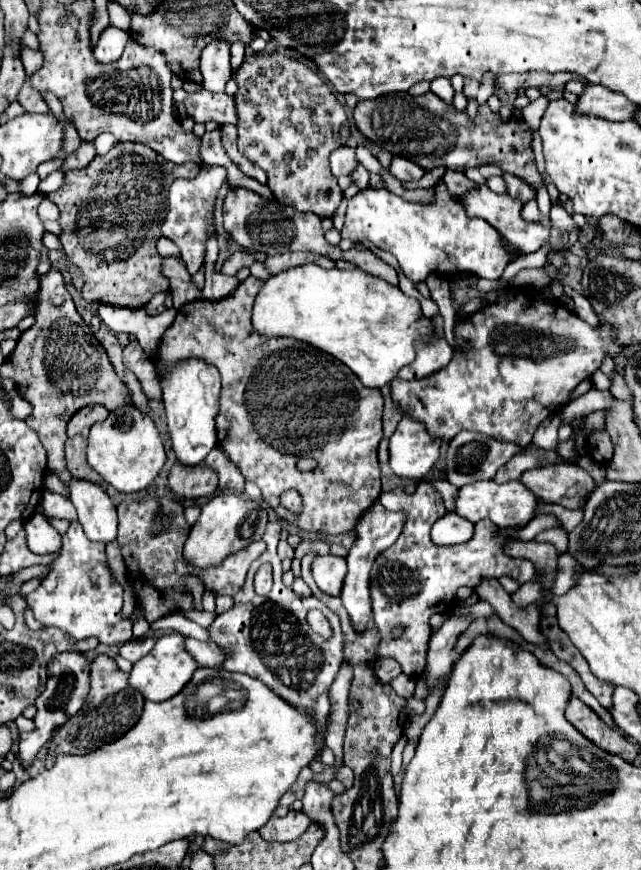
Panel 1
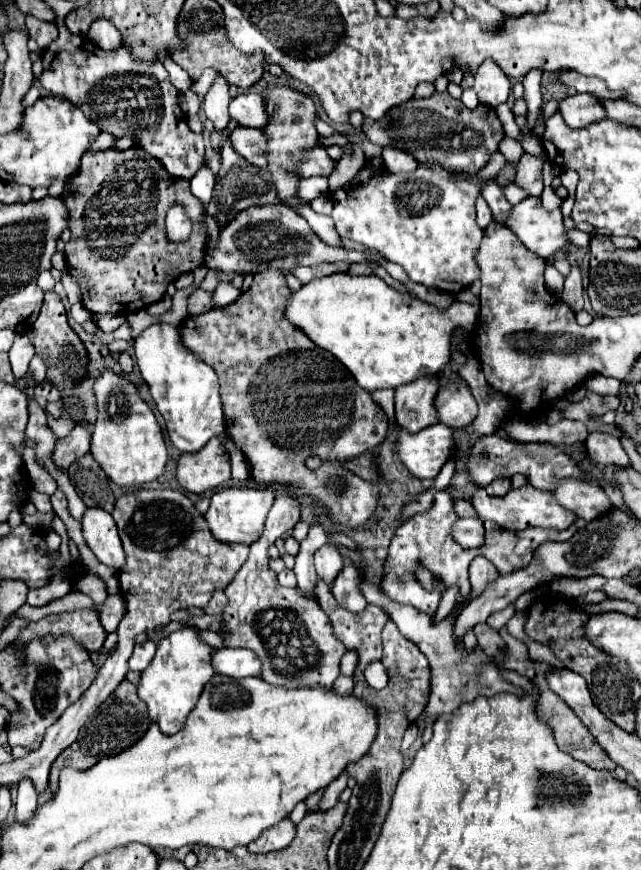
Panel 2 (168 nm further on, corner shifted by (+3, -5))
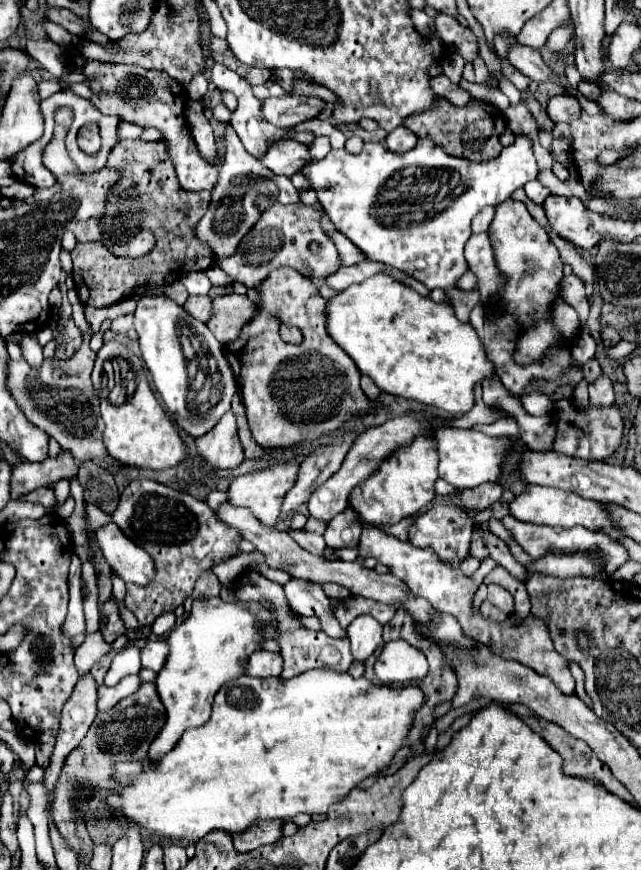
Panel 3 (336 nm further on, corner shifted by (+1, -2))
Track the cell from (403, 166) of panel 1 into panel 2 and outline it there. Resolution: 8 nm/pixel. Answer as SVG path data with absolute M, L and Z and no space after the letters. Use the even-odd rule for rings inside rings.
M384 147L382 159L384 159L386 169L392 173L408 173L418 167L418 163L416 163L416 159L412 159L412 155L398 151L398 149L392 149L392 147Z

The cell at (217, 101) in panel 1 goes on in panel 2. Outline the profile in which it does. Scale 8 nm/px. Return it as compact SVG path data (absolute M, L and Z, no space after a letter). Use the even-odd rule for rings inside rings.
M244 93L230 101L228 107L230 119L234 119L240 127L262 127L268 121L264 97L260 93Z

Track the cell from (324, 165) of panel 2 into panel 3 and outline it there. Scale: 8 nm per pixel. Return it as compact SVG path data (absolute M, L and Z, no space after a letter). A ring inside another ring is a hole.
M282 140L278 144L272 144L272 148L266 150L266 156L260 156L260 164L264 168L270 168L274 174L292 176L300 172L304 162L310 158L310 152L306 144L300 144L296 140Z

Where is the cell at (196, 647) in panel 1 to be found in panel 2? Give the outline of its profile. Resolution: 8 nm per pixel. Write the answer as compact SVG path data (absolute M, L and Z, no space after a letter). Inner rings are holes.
M214 649L210 655L212 669L228 677L258 677L260 659L248 649Z

